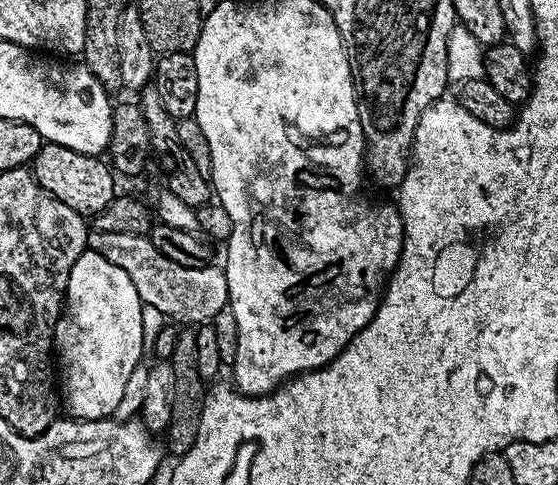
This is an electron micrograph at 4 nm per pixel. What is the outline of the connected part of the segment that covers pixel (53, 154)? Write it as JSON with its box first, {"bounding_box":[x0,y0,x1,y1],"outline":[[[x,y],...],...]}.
{"bounding_box":[32,142,116,216],"outline":[[[46,142],[42,145],[38,155],[34,157],[32,173],[35,180],[53,198],[68,204],[68,208],[83,216],[99,214],[101,210],[108,208],[110,201],[116,197],[115,171],[101,157],[72,152],[72,148],[64,148],[55,142]]]}

